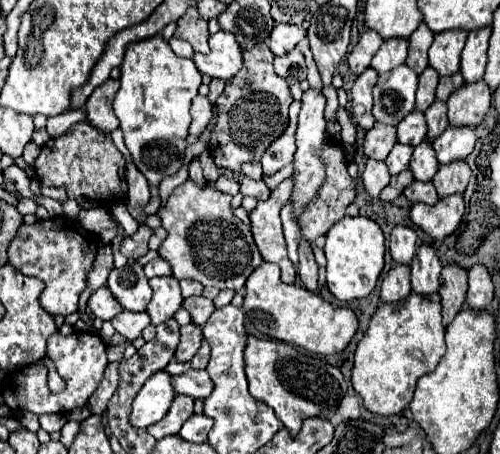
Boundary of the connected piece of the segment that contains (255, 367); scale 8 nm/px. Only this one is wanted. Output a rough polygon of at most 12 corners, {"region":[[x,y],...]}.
{"region":[[246,339],[250,395],[290,429],[348,389],[322,355]]}

